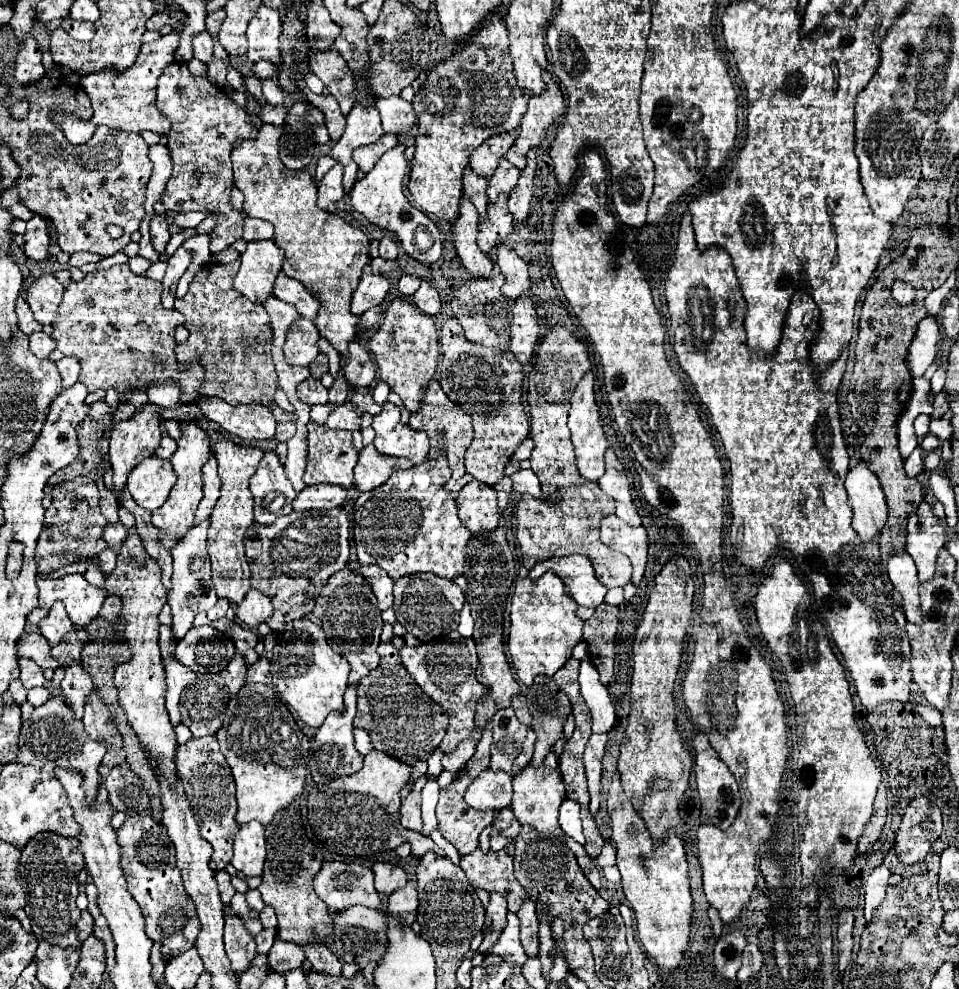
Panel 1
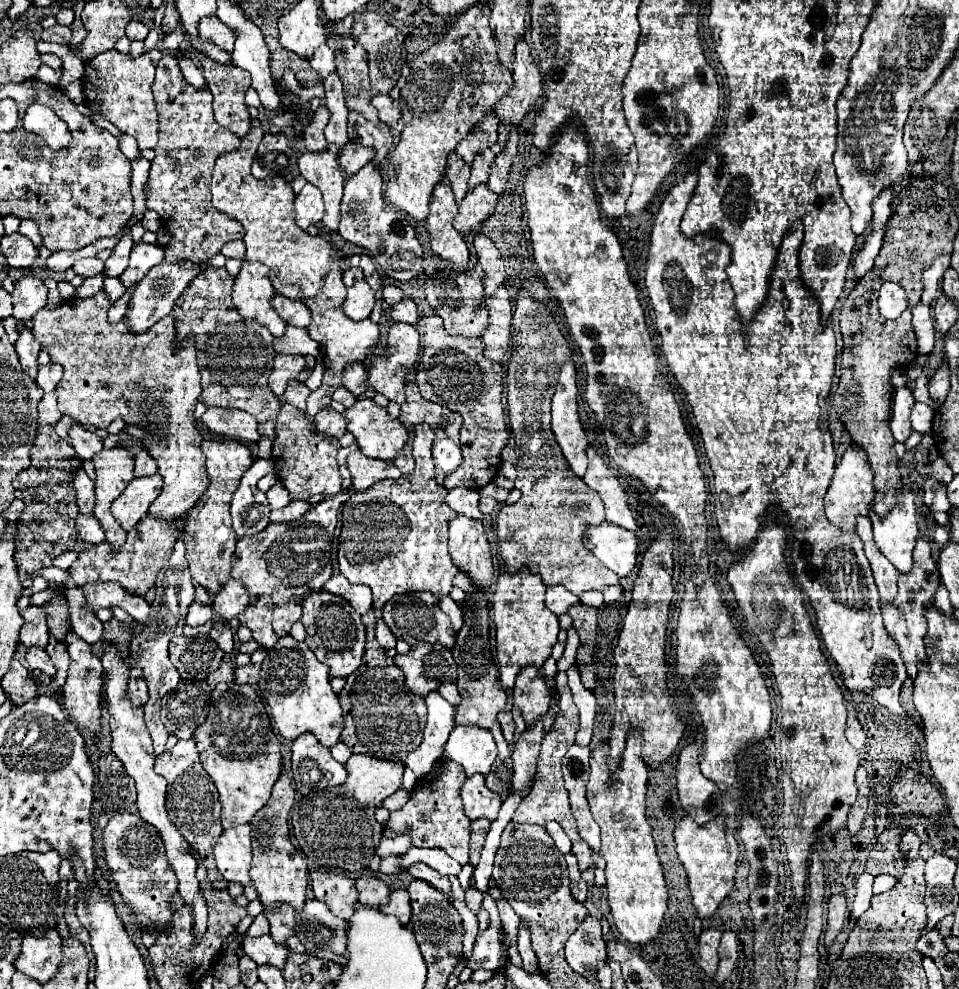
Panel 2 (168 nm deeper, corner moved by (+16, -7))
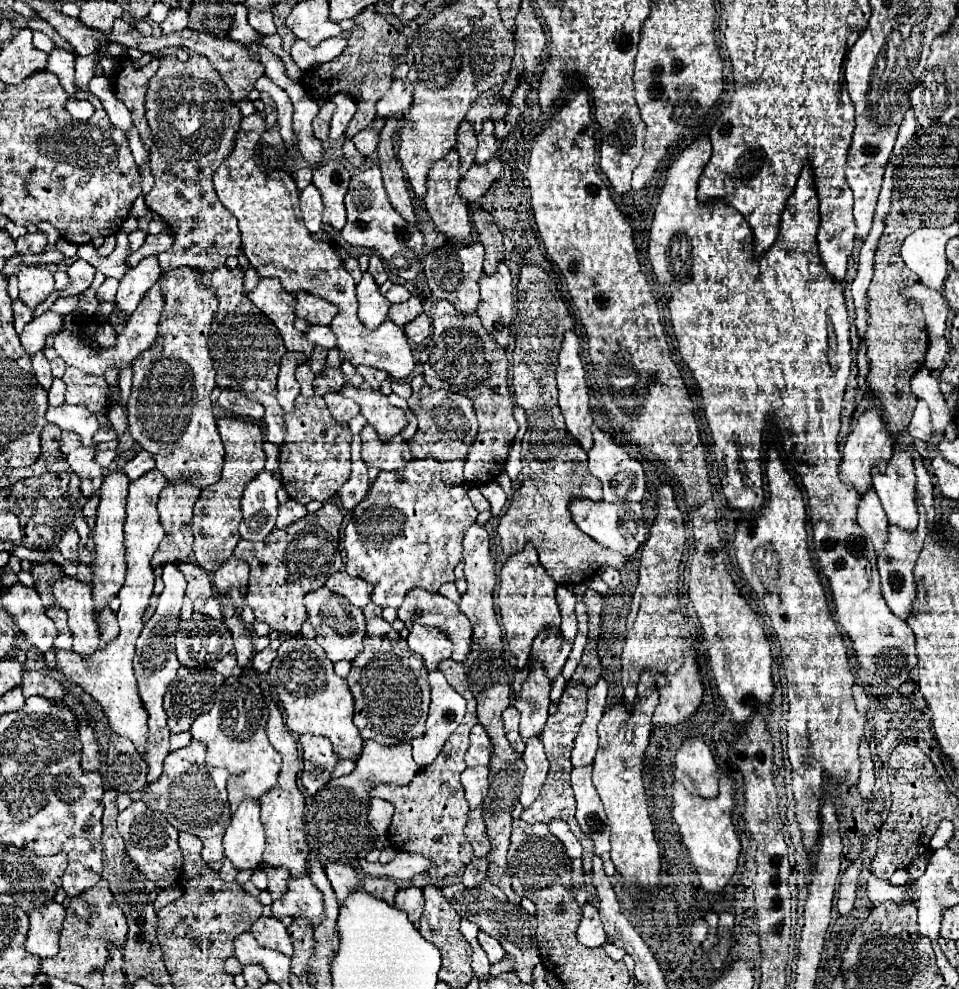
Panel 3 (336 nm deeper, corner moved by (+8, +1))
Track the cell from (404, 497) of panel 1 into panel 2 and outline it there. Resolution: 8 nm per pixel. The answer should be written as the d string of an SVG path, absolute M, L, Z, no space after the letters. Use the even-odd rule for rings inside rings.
M418 424L414 430L416 438L412 444L416 468L398 480L380 480L364 492L356 492L348 498L342 512L342 530L338 546L338 568L350 582L360 582L372 588L374 608L382 610L394 596L406 592L432 592L434 596L446 596L452 588L452 578L458 574L452 558L448 556L448 522L458 514L446 504L448 490L438 486L434 476L434 460L430 454L434 432L428 424Z

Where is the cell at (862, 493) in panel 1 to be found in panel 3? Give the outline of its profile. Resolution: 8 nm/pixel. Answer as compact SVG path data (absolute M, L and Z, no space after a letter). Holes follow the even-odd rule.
M870 408L866 410L858 422L856 422L856 428L850 432L846 444L844 444L844 456L842 456L842 462L838 466L838 476L842 482L848 482L858 496L862 496L864 492L868 492L872 488L872 468L884 472L888 460L892 458L894 454L894 448L892 448L894 440L890 438L888 430L884 428L882 424L882 418L880 418L880 410L878 408Z

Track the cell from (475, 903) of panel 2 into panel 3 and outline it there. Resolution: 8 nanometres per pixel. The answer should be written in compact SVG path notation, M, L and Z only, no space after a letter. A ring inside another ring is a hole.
M472 858L468 866L464 866L462 884L466 888L476 888L478 882L484 882L488 878L488 860L486 858Z

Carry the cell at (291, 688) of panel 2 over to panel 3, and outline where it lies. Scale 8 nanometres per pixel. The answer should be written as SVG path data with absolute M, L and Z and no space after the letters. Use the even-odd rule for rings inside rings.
M290 636L282 640L278 656L268 670L268 680L274 682L278 700L286 714L286 726L296 734L318 734L326 736L334 744L338 758L358 758L364 740L360 738L358 728L352 722L354 716L354 698L348 690L344 678L336 676L334 664L326 658L324 650L316 644L314 638Z

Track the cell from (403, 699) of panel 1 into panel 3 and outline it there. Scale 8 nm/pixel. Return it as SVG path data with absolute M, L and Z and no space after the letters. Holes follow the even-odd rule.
M370 602L362 612L366 616L364 650L356 656L356 660L352 660L352 670L346 678L356 702L354 724L364 740L380 744L410 742L424 734L430 708L430 686L424 660L410 652L406 640L402 640L400 634L384 622L382 608L378 604Z

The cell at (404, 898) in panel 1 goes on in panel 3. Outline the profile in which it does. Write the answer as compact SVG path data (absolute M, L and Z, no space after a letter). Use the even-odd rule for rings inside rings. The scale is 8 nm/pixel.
M414 886L398 890L394 906L396 906L398 910L408 912L408 918L410 918L412 922L416 922L416 920L422 916L422 910L424 910L422 890L420 890L420 888L414 888Z

